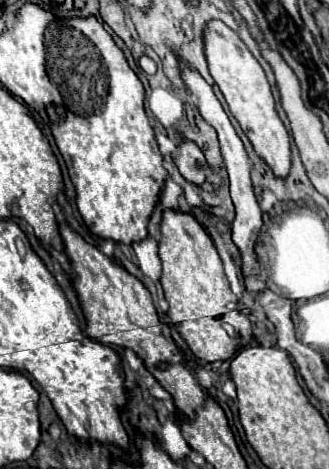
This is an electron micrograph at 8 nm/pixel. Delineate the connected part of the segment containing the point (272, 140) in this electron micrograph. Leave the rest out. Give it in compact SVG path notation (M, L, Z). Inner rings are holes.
M211 21L205 29L205 55L209 63L209 73L219 85L233 117L239 121L243 133L249 137L255 153L273 169L275 177L289 177L291 169L291 139L289 133L277 115L275 99L271 93L271 85L263 73L259 61L251 55L247 45L239 39L239 35L229 29L223 21Z

